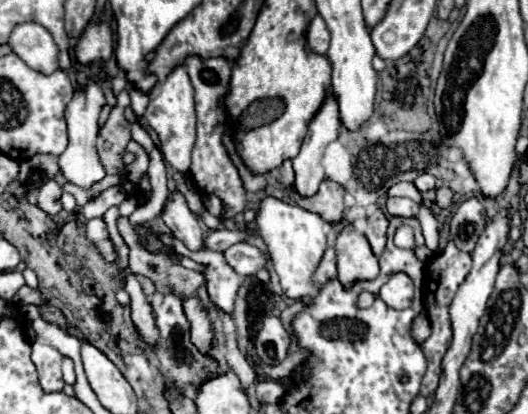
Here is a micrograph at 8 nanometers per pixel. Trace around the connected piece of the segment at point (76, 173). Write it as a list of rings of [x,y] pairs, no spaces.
[[[89,81],[87,89],[83,93],[75,93],[73,101],[67,105],[67,111],[65,111],[67,129],[69,129],[69,145],[59,157],[59,167],[67,181],[71,181],[83,189],[91,189],[97,181],[101,181],[105,177],[105,169],[103,169],[97,149],[95,149],[95,139],[97,139],[97,131],[99,131],[97,119],[99,119],[103,105],[105,105],[105,97],[103,97],[101,87],[95,81]]]

